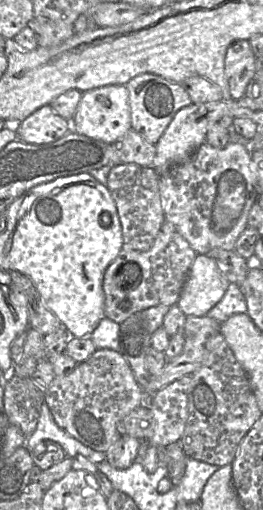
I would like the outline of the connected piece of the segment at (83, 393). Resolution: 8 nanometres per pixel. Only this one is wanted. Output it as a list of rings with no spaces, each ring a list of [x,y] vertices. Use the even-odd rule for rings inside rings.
[[[97,349],[73,372],[55,377],[44,391],[44,402],[56,424],[85,446],[104,453],[121,437],[117,424],[146,399],[126,359],[110,349]]]

